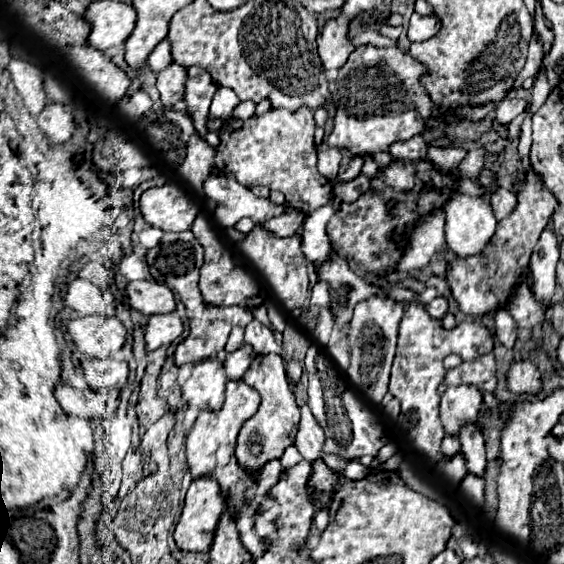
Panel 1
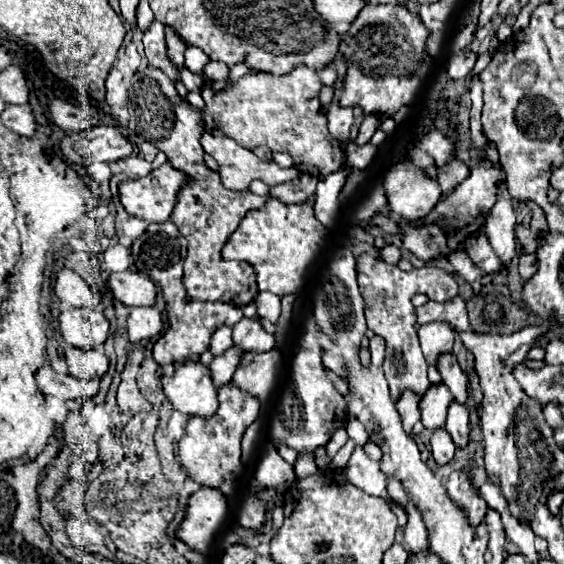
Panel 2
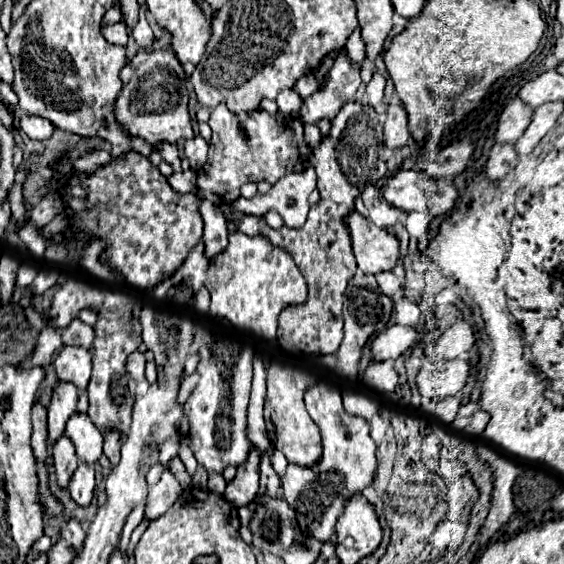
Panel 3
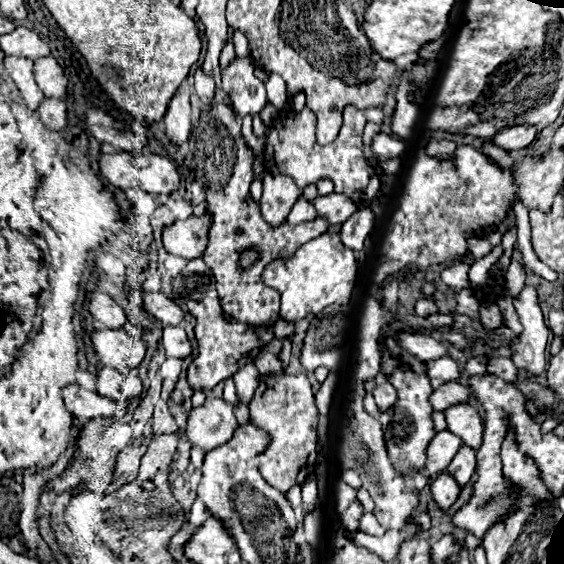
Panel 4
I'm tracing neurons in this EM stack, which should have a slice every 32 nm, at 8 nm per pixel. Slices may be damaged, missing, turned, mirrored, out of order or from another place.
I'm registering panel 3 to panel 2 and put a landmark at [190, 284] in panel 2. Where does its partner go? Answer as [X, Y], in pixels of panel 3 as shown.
[335, 340]

